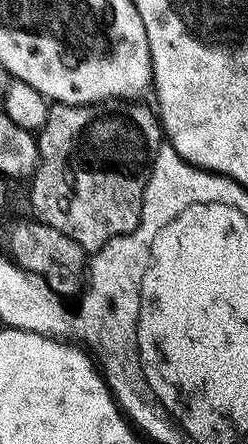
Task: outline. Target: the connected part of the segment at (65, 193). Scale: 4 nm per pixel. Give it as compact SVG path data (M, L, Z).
M130 100L103 104L53 103L38 133L40 162L30 178L32 189L28 192L28 200L32 203L31 215L74 239L88 254L137 228L142 218L142 198L149 169L162 143L160 121L157 113L149 108L144 102Z

